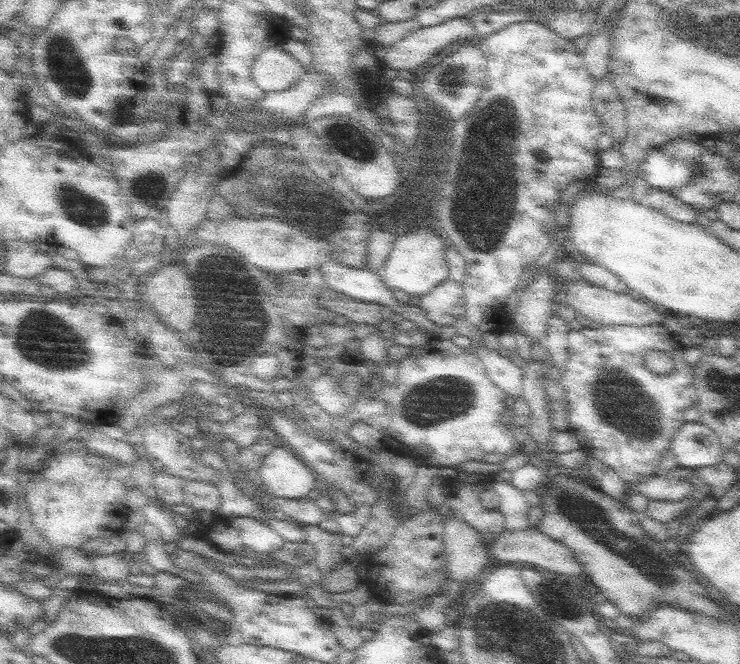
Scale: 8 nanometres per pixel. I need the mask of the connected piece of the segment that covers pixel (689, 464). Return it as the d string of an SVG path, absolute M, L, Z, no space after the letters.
M685 422L672 439L671 448L680 467L699 469L722 461L719 436L700 422Z

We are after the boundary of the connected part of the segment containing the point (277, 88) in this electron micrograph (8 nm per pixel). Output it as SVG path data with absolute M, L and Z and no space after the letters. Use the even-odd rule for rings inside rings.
M274 45L260 52L254 59L251 75L265 94L284 92L294 87L306 69L282 45Z

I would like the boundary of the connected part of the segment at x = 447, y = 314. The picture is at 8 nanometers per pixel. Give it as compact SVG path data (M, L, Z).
M448 278L421 298L420 307L437 326L455 325L456 318L465 314L464 295L463 283Z

